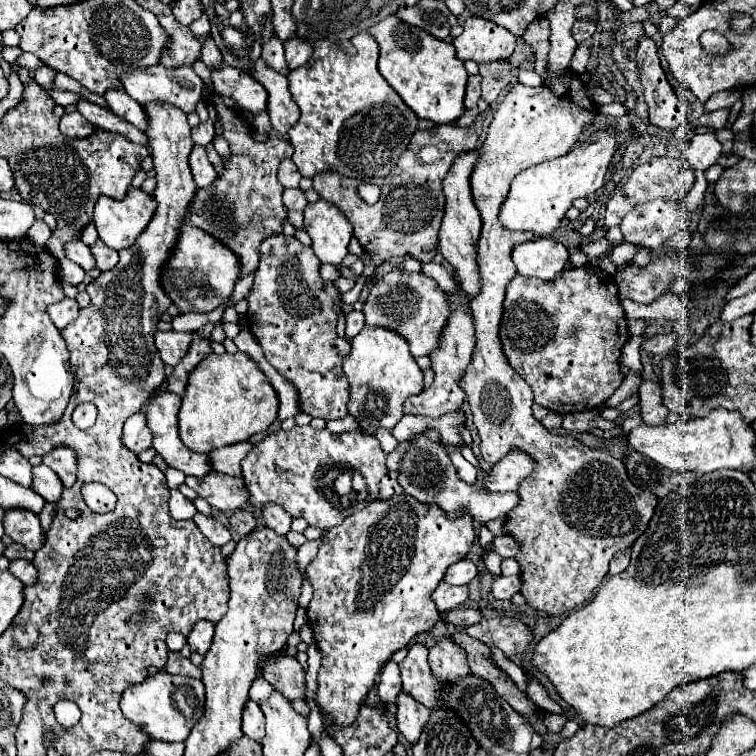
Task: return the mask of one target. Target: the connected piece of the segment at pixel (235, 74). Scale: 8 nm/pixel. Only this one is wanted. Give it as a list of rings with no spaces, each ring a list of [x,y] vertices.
[[[221,63],[221,67],[211,69],[211,81],[219,95],[233,97],[245,111],[257,115],[267,109],[267,95],[263,87],[249,73]]]

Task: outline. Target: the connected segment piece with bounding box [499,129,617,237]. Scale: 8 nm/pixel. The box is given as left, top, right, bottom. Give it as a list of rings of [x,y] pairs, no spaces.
[[[599,129],[593,131],[583,143],[577,143],[565,157],[543,161],[535,167],[521,171],[521,175],[513,179],[509,197],[501,207],[501,223],[511,231],[533,231],[537,237],[551,235],[559,227],[573,199],[589,197],[599,187],[603,187],[605,173],[613,159],[615,147],[617,131]]]

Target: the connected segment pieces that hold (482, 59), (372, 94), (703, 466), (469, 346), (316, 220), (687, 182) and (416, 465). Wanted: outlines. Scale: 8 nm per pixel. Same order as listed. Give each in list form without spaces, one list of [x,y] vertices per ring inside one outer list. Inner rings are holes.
[[[467,17],[463,33],[453,39],[453,47],[461,61],[473,59],[477,63],[489,63],[497,59],[509,59],[515,49],[517,37],[483,17]]]
[[[359,33],[353,37],[353,45],[357,53],[345,55],[335,43],[329,43],[329,39],[321,39],[315,43],[311,63],[287,75],[291,97],[301,111],[299,121],[289,129],[287,135],[289,143],[295,149],[291,159],[303,177],[315,177],[321,171],[337,171],[345,177],[361,181],[385,177],[395,167],[399,155],[407,149],[409,139],[419,123],[413,111],[409,111],[409,107],[401,103],[401,97],[385,83],[385,79],[381,79],[381,73],[377,71],[377,41],[369,33]]]
[[[713,409],[707,417],[701,419],[685,419],[677,423],[665,423],[659,427],[641,425],[631,429],[627,435],[629,445],[651,457],[655,463],[671,469],[675,473],[711,473],[717,469],[739,469],[743,465],[753,463],[753,445],[755,445],[755,431],[751,425],[743,423],[737,411],[727,409]]]
[[[453,273],[453,279],[455,279],[455,285],[457,285],[457,293],[447,293],[447,303],[449,303],[449,309],[451,309],[451,315],[447,319],[447,325],[441,329],[441,335],[439,335],[439,345],[437,349],[429,355],[431,359],[431,369],[435,371],[435,381],[429,389],[421,391],[419,395],[413,395],[405,401],[405,413],[413,413],[413,415],[427,415],[427,417],[441,417],[449,411],[455,411],[463,405],[463,391],[461,387],[457,385],[461,375],[465,373],[465,367],[469,365],[469,359],[471,359],[471,353],[473,353],[473,345],[475,345],[475,339],[473,339],[473,321],[471,321],[471,311],[469,311],[469,295],[461,289],[461,283],[459,283],[459,277]]]
[[[319,199],[305,207],[305,231],[313,239],[313,251],[321,263],[339,265],[347,255],[347,245],[351,239],[351,223],[337,211],[337,205]]]
[[[671,157],[651,159],[649,163],[639,165],[633,171],[633,175],[627,179],[627,183],[619,189],[619,193],[615,193],[611,197],[611,201],[607,203],[607,211],[605,211],[605,227],[611,229],[611,227],[619,225],[621,219],[625,217],[625,213],[631,211],[639,203],[647,203],[647,201],[657,199],[657,197],[683,199],[693,189],[693,183],[695,183],[695,171],[689,165],[689,161],[685,161],[685,159],[671,159]]]
[[[415,433],[411,435],[409,443],[411,445],[405,451],[401,465],[397,469],[399,473],[397,481],[405,495],[411,495],[413,499],[425,505],[437,505],[449,519],[457,519],[465,511],[473,517],[473,521],[479,523],[487,523],[491,519],[503,519],[513,509],[513,505],[517,505],[519,495],[515,493],[491,493],[459,479],[457,469],[451,463],[447,451],[443,449],[441,441],[431,441],[425,433]]]

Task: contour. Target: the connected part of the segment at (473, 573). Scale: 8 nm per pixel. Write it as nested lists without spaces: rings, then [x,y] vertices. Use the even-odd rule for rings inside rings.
[[[461,559],[457,561],[455,565],[451,565],[443,577],[445,583],[449,585],[467,585],[471,579],[477,577],[477,567],[475,563],[467,561],[467,559]]]

